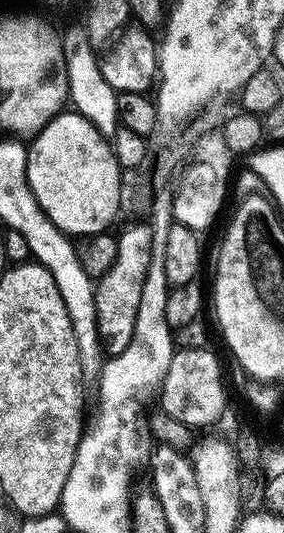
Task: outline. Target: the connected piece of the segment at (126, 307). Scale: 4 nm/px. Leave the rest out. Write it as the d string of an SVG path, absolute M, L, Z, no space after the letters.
M145 222L137 223L140 224L117 236L116 261L97 280L94 288L98 336L107 356L124 353L124 349L128 349L132 341L132 329L136 329L136 311L140 309L140 297L148 277L152 258L152 229Z

